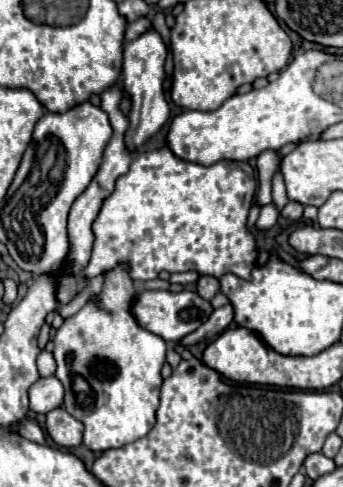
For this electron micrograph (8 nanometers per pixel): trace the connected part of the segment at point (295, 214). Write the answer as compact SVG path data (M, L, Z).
M290 201L284 209L282 209L282 217L284 219L288 219L288 221L298 221L300 217L302 217L302 211L304 211L304 207L300 205L300 203L296 203L296 201Z

